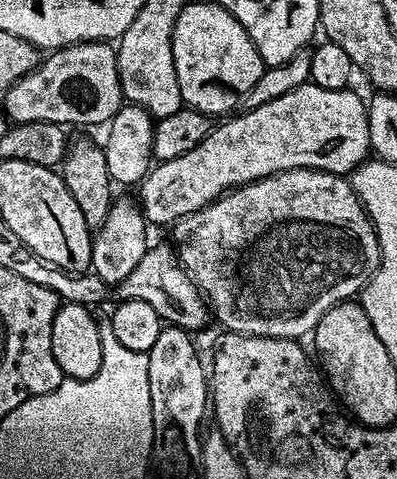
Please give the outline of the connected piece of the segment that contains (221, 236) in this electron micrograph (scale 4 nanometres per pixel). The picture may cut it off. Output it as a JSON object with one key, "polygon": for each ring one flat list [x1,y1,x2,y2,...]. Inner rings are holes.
{"polygon":[[296,168,286,172,276,172,245,184,242,188,226,191,225,195,213,200,207,206,187,214,183,219,172,225,172,243,175,251,185,269,193,278,197,289,205,297,212,315,217,316,219,323,229,332,240,332,243,336,270,336,271,338,287,338,297,340,301,336,308,337,317,323,337,304,346,303,350,298,356,297,361,289,373,279,373,274,381,266,381,247,379,246,379,233,373,229,365,207,353,189,352,183,347,182,345,176,336,176,334,172,320,172,310,168]]}

